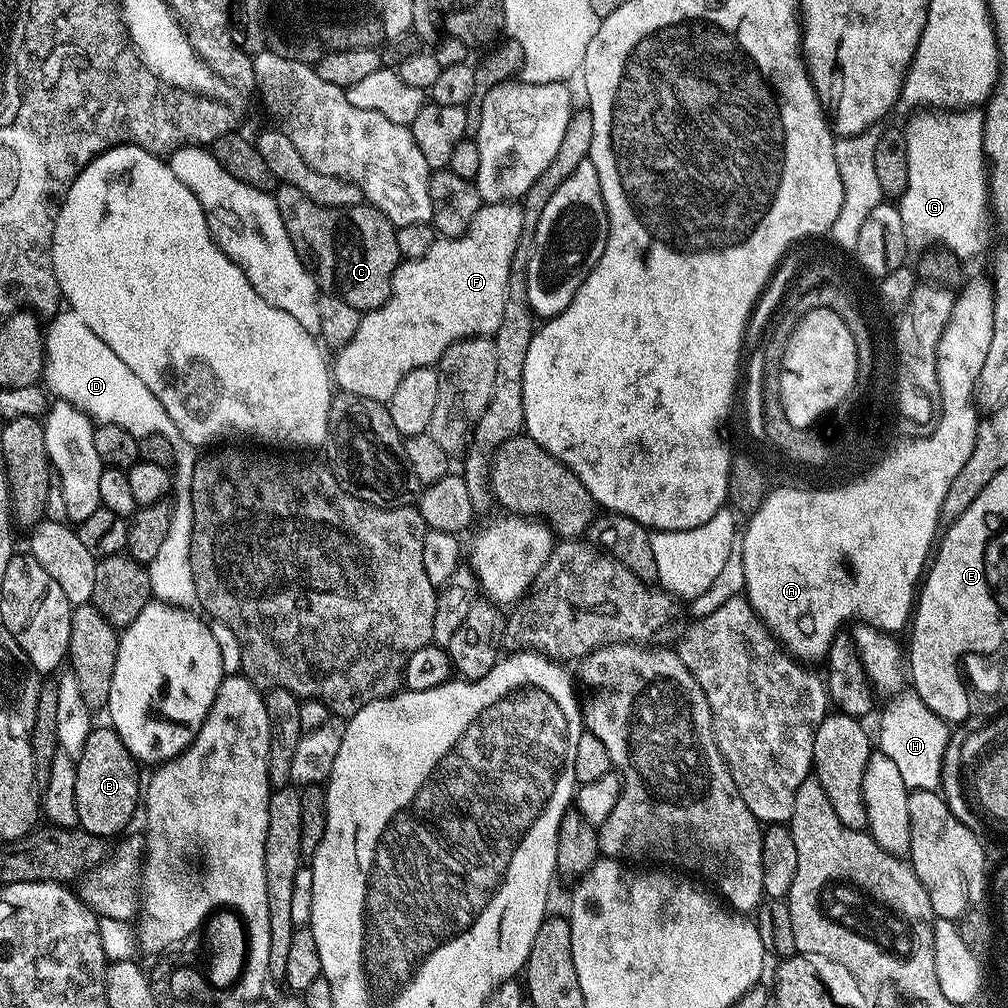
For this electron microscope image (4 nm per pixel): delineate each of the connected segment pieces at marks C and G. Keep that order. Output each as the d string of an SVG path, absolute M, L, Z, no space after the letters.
M281 183L279 187L274 192L278 214L286 226L288 236L292 239L296 253L310 264L312 260L311 267L314 269L317 281L323 287L324 284L328 287L325 289L334 290L335 295L342 297L350 306L359 308L361 313L385 304L392 293L392 273L402 260L394 225L377 208L367 202L351 204L349 208L331 208L314 202L309 196L302 194L302 190L298 190L294 186Z
M979 107L967 110L930 110L916 116L902 131L906 138L908 181L898 197L907 243L914 249L941 244L945 253L961 262L976 256L988 244L990 165L984 154L984 114Z

